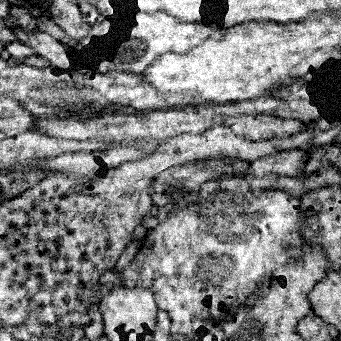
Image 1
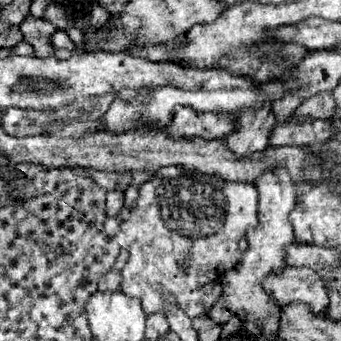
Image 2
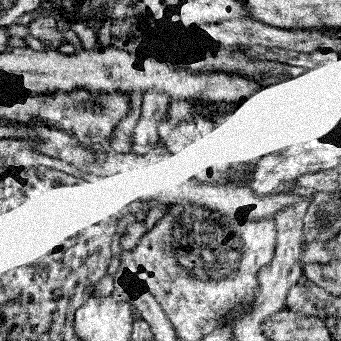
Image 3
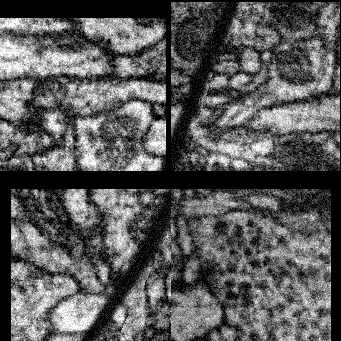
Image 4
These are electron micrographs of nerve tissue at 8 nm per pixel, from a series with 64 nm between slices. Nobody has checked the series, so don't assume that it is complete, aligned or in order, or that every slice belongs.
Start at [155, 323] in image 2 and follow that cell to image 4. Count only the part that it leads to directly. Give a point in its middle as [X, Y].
[164, 321]

